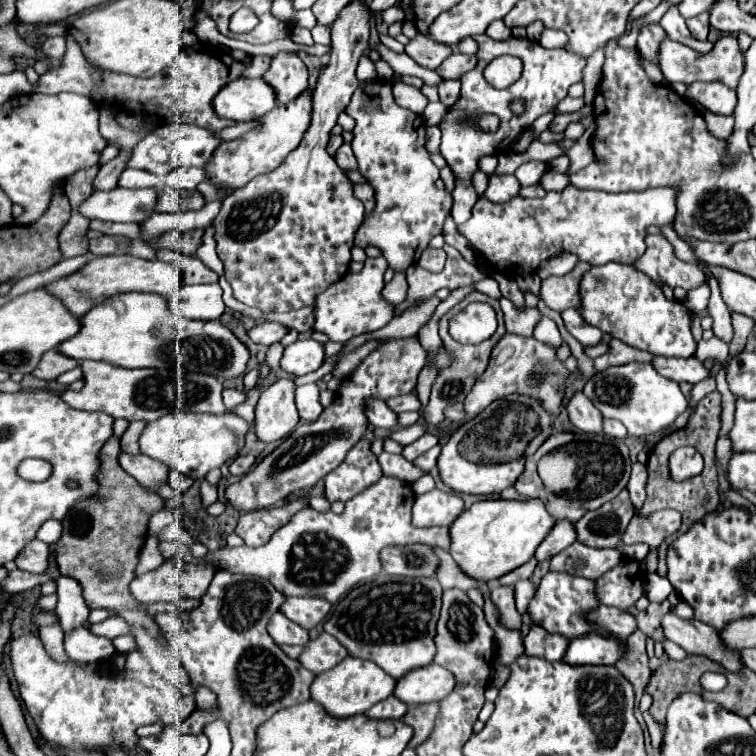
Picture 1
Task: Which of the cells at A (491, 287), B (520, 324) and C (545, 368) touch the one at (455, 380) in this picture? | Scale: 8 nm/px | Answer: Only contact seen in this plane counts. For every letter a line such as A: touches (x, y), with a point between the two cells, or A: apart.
A: touches (487, 294)
B: touches (502, 316)
C: touches (484, 369)

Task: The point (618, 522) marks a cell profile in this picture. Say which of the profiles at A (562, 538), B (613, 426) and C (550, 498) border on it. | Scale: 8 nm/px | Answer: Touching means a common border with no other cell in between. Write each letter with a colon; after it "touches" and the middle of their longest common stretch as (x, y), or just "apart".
A: touches (575, 531)
B: apart
C: touches (600, 505)

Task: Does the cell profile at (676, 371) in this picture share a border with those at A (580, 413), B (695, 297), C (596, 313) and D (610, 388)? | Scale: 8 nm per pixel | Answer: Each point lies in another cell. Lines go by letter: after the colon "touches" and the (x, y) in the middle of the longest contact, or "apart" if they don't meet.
A: apart
B: apart
C: touches (674, 356)
D: touches (663, 375)

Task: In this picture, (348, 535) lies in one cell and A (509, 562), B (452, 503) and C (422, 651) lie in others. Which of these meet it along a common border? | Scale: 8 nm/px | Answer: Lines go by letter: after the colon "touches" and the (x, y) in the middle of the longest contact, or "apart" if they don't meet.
A: touches (450, 538)
B: touches (422, 526)
C: touches (341, 596)

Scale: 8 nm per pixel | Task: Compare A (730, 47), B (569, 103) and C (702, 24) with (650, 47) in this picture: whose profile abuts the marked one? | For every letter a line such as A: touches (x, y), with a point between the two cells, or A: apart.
A: touches (658, 50)
B: apart
C: apart

